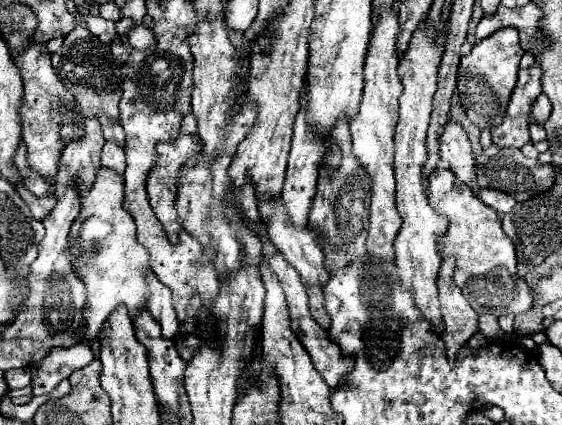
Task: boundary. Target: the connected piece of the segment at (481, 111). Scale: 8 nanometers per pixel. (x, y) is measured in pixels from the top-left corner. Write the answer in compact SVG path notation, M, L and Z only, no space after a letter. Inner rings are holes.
M500 29L500 33L492 33L492 37L486 37L478 41L468 55L460 59L458 67L458 95L462 99L464 111L468 119L480 127L480 129L492 129L494 125L502 123L510 93L518 79L518 63L524 55L524 49L520 47L520 39L516 29Z

